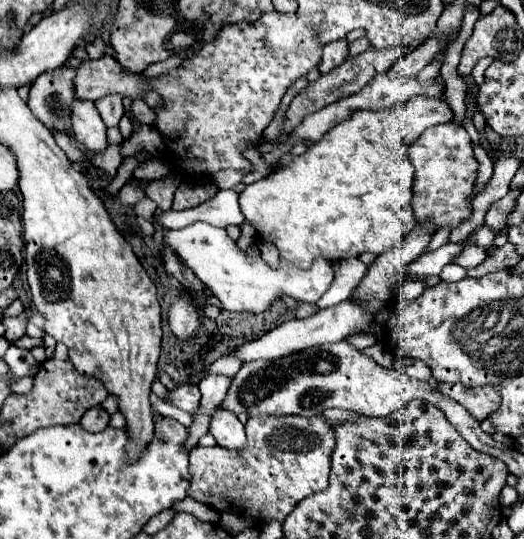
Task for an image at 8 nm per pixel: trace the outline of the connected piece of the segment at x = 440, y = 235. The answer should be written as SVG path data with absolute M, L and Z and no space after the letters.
M441 229L441 231L437 231L433 237L431 237L431 245L427 245L424 253L428 251L433 251L433 249L439 249L441 245L445 245L447 243L447 239L449 239L449 229Z

